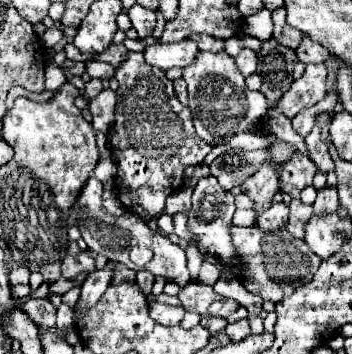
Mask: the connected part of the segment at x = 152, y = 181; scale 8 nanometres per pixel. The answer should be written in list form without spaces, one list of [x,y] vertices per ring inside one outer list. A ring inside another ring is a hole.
[[[130,52],[124,64],[116,68],[116,80],[120,88],[110,146],[118,164],[118,200],[128,212],[148,222],[164,210],[168,194],[184,184],[184,170],[202,164],[212,146],[196,136],[190,110],[180,104],[166,74],[146,64],[144,54]]]

